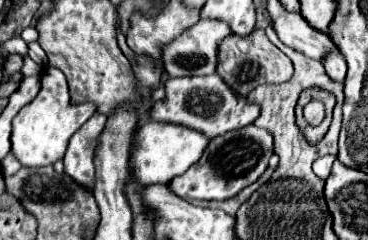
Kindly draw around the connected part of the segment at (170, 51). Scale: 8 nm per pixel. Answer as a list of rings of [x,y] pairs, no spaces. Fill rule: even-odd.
[[[211,18],[199,20],[199,24],[195,28],[189,28],[187,32],[183,32],[179,38],[175,38],[175,42],[167,44],[167,48],[163,50],[163,66],[165,66],[167,74],[169,76],[213,74],[215,66],[217,66],[217,46],[229,34],[231,34],[231,28],[223,20],[211,20]]]

